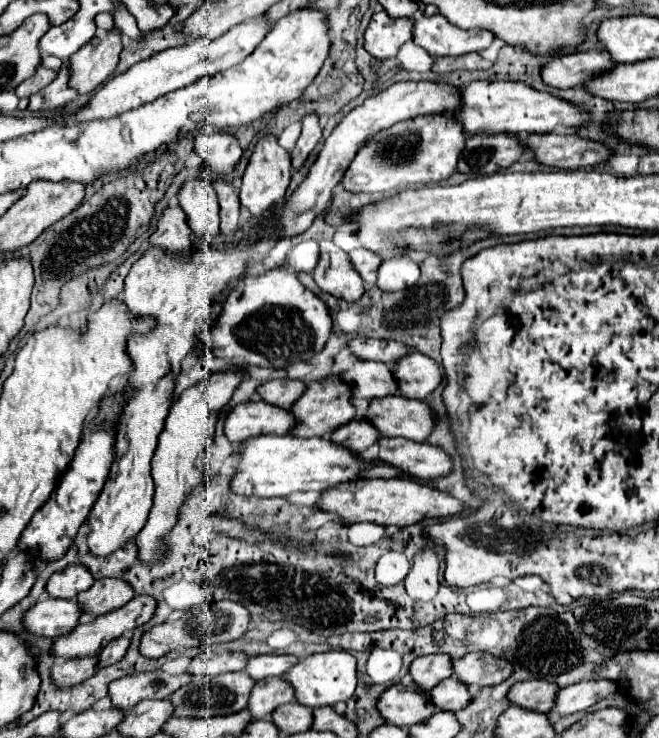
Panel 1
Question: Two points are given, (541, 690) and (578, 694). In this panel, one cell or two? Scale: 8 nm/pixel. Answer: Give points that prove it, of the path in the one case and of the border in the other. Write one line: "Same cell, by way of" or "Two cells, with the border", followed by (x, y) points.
Two cells, with the border (545, 714), (550, 711), (551, 705), (553, 705), (554, 703), (555, 695), (558, 693), (558, 690), (560, 688)

